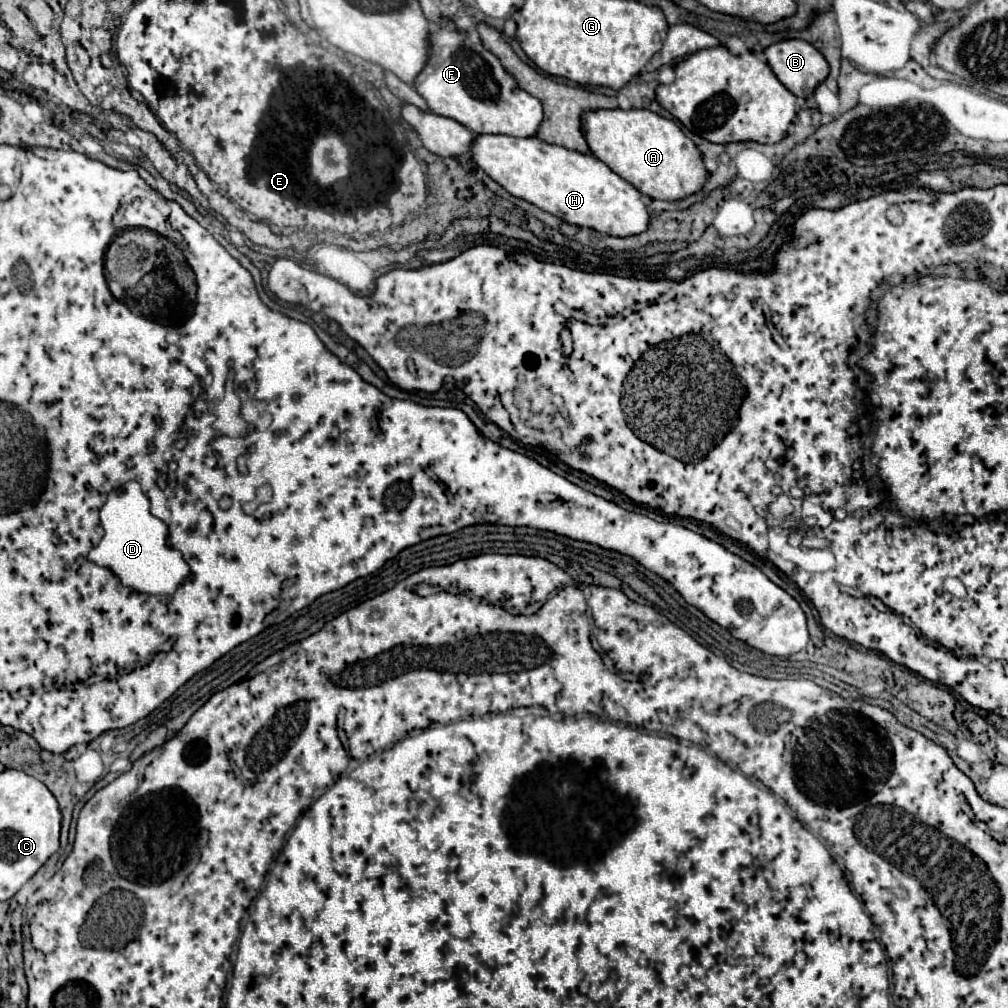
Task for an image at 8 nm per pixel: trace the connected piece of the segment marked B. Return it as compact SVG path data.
M802 39L774 43L764 53L782 85L802 99L808 99L830 73L826 57Z

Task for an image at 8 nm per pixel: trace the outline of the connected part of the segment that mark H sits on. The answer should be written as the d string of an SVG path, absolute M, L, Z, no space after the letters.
M478 135L470 151L474 163L510 195L524 199L566 223L614 237L630 237L648 229L650 211L642 193L594 155L548 145L538 137L518 139L508 135Z

